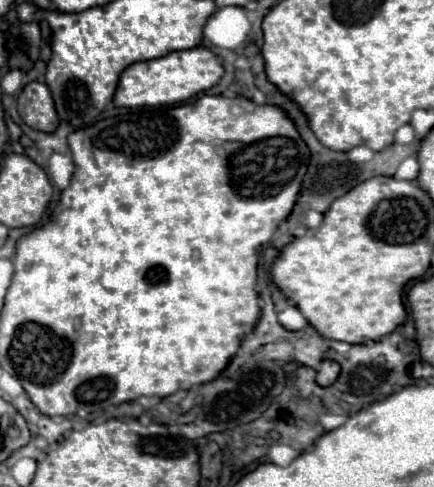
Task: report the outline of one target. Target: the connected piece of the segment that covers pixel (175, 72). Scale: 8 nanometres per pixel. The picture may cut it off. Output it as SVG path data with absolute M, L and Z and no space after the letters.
M196 46L182 52L170 52L162 58L130 64L118 80L114 92L114 106L138 108L138 106L172 106L190 100L192 96L210 90L222 78L224 68L218 58L204 46Z

